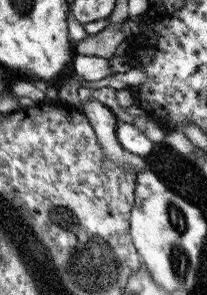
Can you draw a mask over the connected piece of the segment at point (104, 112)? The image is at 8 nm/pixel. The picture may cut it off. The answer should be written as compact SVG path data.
M85 101L82 105L84 115L89 120L90 126L93 127L95 135L99 139L103 153L110 160L128 165L135 171L147 170L147 161L141 156L125 152L116 136L116 127L119 120L108 107L102 105L99 101Z

